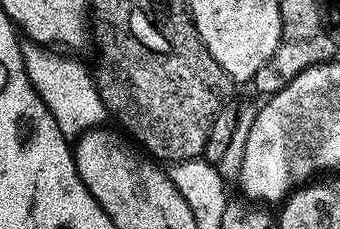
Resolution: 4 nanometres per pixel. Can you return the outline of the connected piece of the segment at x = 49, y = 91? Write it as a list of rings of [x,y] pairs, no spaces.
[[[31,42],[23,46],[22,55],[24,69],[36,93],[52,113],[56,125],[60,125],[60,133],[64,133],[67,137],[77,137],[86,131],[101,128],[105,124],[102,122],[108,119],[108,112],[98,92],[95,76],[91,72],[90,75],[86,72],[84,64],[74,60],[77,58]]]

